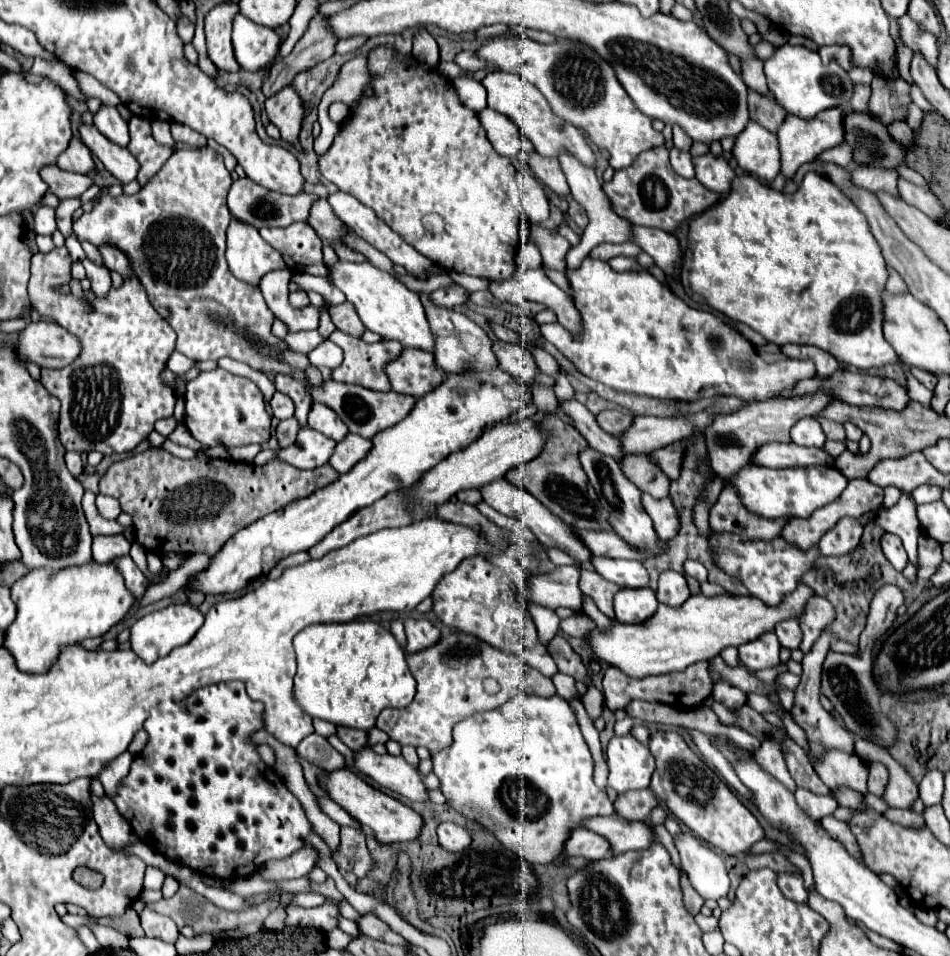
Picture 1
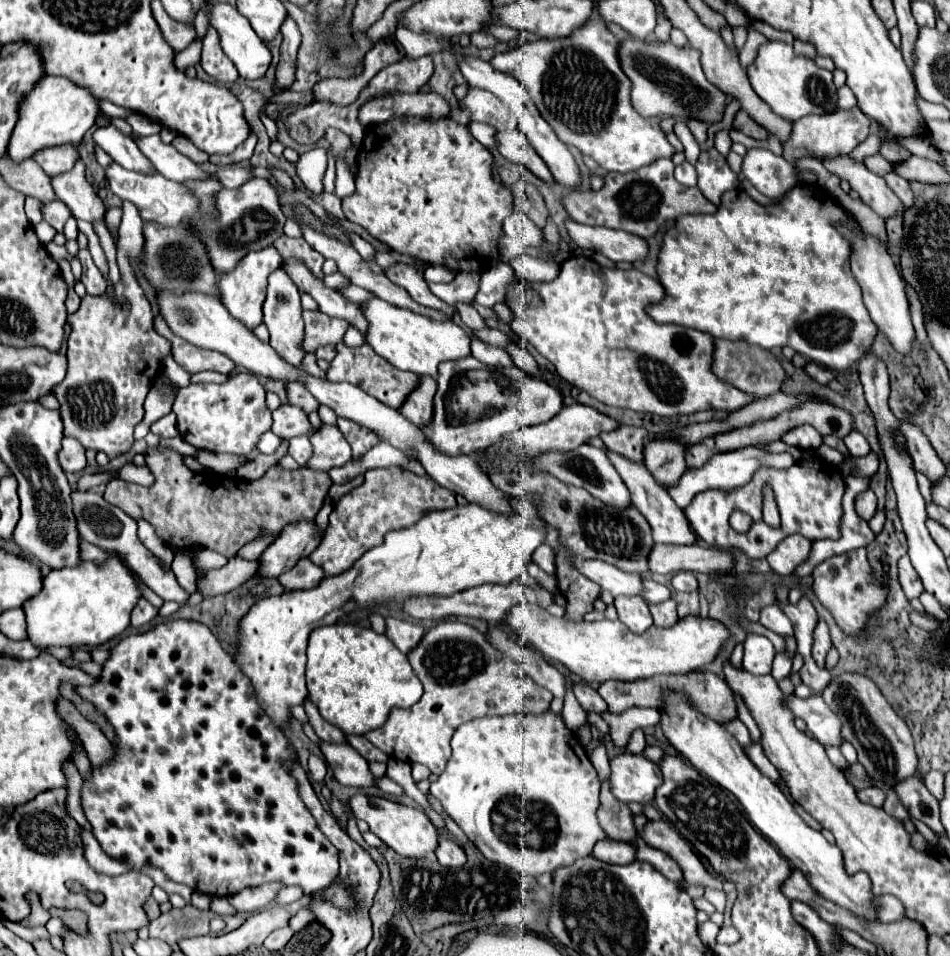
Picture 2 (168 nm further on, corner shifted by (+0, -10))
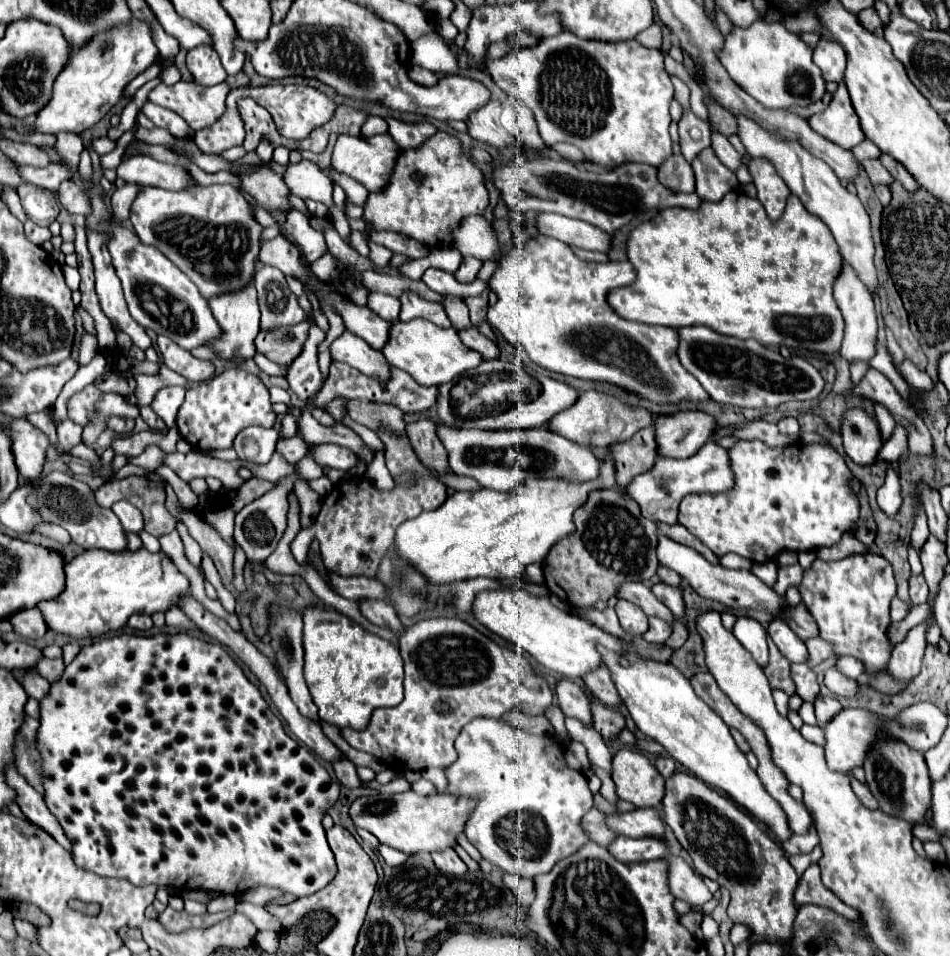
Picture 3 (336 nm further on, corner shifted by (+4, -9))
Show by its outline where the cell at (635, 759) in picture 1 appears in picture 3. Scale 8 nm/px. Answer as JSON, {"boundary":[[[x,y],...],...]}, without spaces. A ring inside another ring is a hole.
{"boundary":[[[621,749],[613,757],[611,773],[617,797],[635,807],[659,807],[665,793],[665,779],[651,765],[649,757],[633,749]]]}

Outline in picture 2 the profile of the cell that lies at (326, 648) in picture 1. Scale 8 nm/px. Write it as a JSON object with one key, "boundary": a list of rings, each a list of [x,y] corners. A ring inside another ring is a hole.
{"boundary":[[[331,624],[311,632],[307,690],[321,716],[345,734],[365,734],[385,724],[391,708],[413,706],[423,692],[407,656],[385,636],[353,624]]]}

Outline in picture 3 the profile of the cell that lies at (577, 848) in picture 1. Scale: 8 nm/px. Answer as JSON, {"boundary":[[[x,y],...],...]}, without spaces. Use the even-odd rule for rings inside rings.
{"boundary":[[[621,835],[609,845],[609,853],[621,863],[635,863],[661,859],[665,857],[667,847],[665,843],[657,843],[657,839],[629,839]]]}

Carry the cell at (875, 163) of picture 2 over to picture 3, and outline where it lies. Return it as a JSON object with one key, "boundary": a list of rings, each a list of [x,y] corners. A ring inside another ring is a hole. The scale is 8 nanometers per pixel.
{"boundary":[[[865,139],[861,143],[861,147],[853,147],[853,155],[859,161],[865,161],[865,159],[877,159],[881,155],[881,151],[879,151],[879,147],[875,143],[871,143],[869,139]]]}

